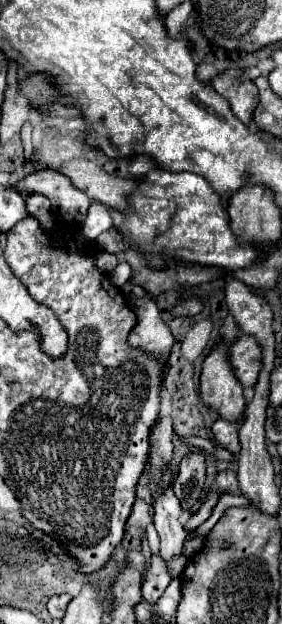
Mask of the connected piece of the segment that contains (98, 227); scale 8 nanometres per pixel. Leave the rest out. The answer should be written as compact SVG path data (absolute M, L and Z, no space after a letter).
M95 202L95 204L89 206L89 214L81 224L81 234L83 234L85 240L95 242L97 236L101 232L109 230L111 226L113 226L113 220L111 220L109 208L105 204L101 204L101 202Z

